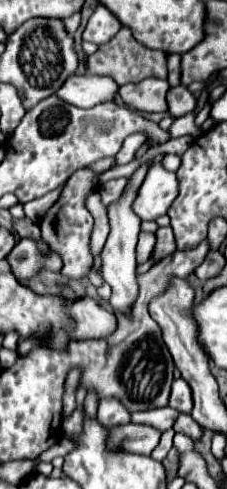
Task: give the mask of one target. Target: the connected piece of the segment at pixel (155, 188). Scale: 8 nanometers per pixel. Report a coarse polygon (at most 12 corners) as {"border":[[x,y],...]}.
{"border":[[155,162],[133,208],[141,220],[167,214],[177,194],[175,172]]}

